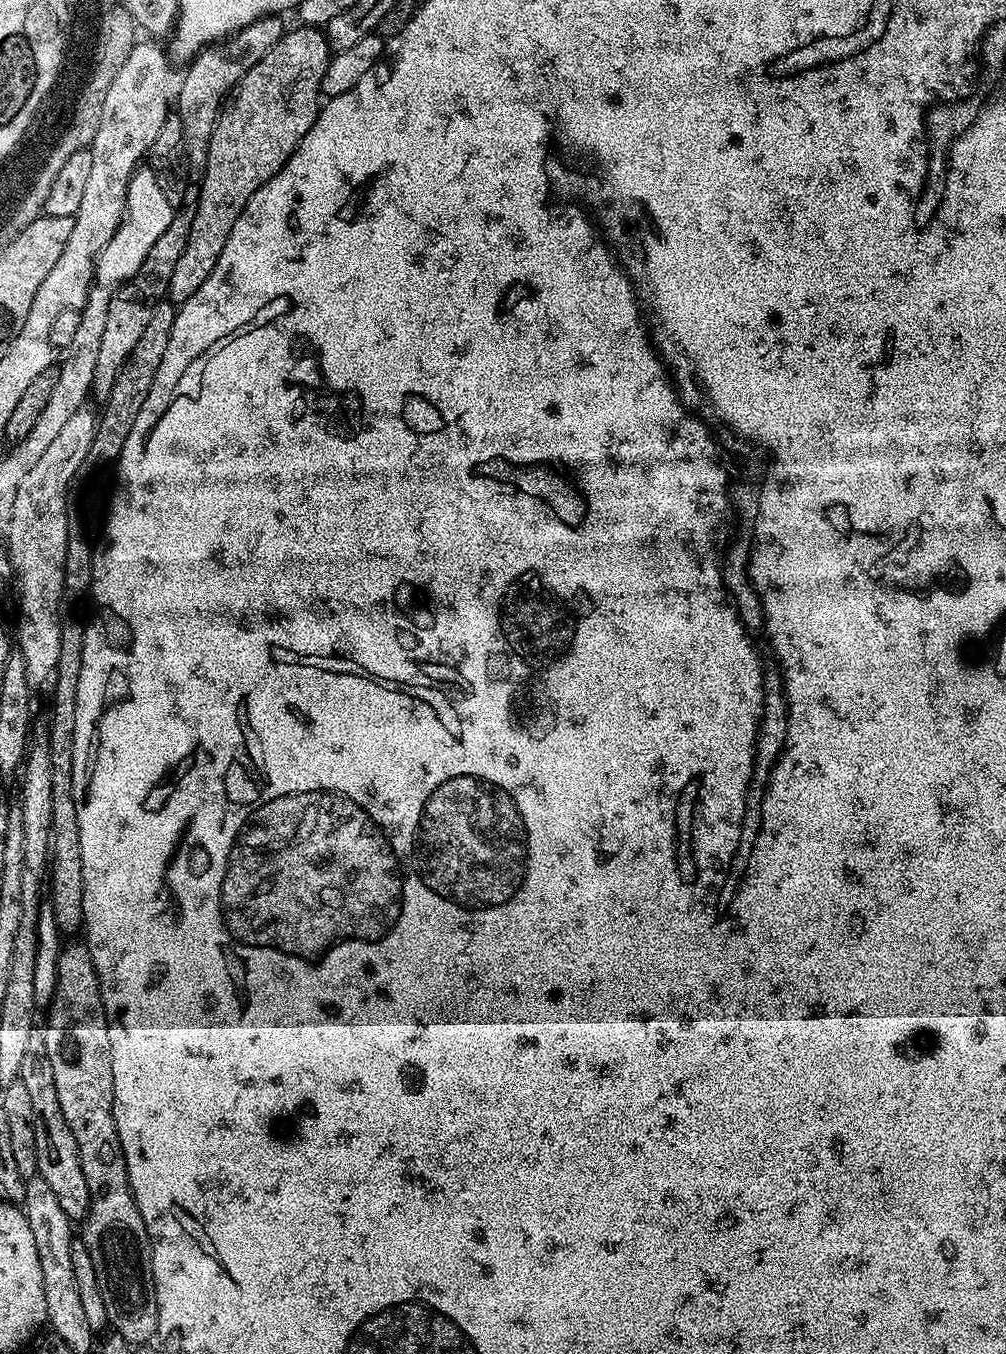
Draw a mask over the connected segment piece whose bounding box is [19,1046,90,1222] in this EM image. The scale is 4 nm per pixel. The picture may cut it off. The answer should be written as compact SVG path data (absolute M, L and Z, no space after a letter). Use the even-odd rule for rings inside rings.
M34 1046L22 1058L21 1082L30 1093L39 1127L42 1129L42 1144L38 1150L37 1173L50 1185L50 1190L58 1198L62 1210L66 1210L69 1220L83 1221L88 1215L90 1206L90 1186L86 1186L86 1174L82 1174L78 1142L74 1142L74 1130L70 1130L70 1122L66 1122L66 1114L62 1114L62 1106L58 1106L58 1090L54 1086L54 1069L50 1066L50 1058L43 1047Z

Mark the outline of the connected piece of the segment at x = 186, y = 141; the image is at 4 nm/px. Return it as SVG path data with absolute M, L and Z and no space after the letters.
M279 15L263 16L262 19L239 28L231 36L217 40L215 44L203 48L187 65L184 80L178 86L176 114L182 118L181 149L184 164L180 170L180 180L184 204L175 209L170 226L166 226L162 238L154 242L150 254L146 254L146 262L134 274L127 284L120 285L111 293L110 311L106 314L106 327L102 333L102 342L98 346L98 363L94 365L94 382L92 392L98 401L104 402L114 387L115 379L123 368L123 364L131 356L131 351L138 343L138 338L149 325L151 312L157 301L167 297L170 286L170 274L174 274L174 266L178 266L178 258L182 258L182 250L186 250L186 238L190 238L190 226L194 222L196 203L200 197L200 181L203 180L206 158L209 154L210 138L214 126L220 116L220 109L231 92L233 86L261 60L278 41L284 37L286 25Z

